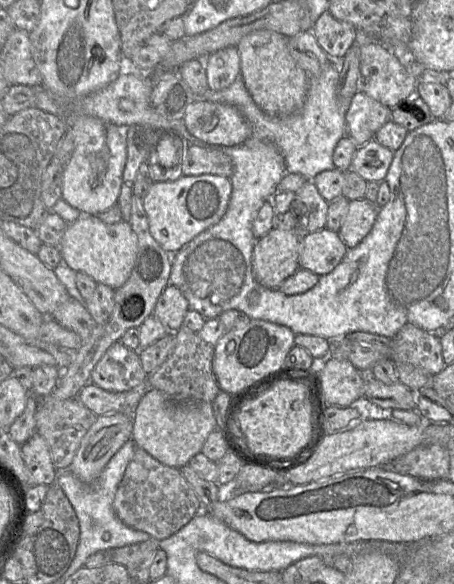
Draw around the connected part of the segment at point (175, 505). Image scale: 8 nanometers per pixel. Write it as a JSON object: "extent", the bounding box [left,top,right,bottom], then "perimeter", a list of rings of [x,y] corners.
{"extent":[113,446,202,541],"perimeter":[[[135,446],[135,451],[121,480],[113,501],[117,517],[127,526],[143,531],[152,538],[162,541],[183,528],[202,510],[200,500],[180,472],[180,469],[166,466],[153,458],[144,449]]]}

